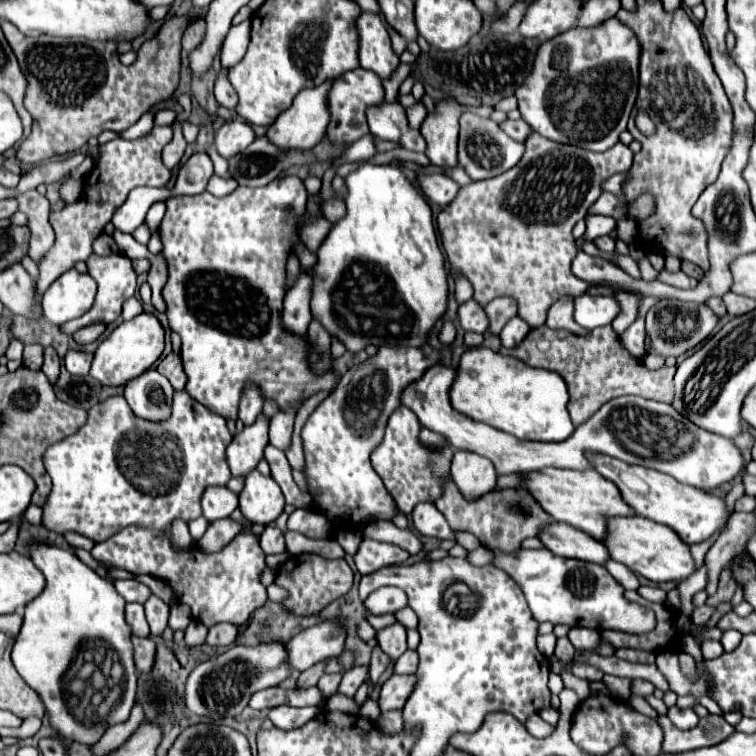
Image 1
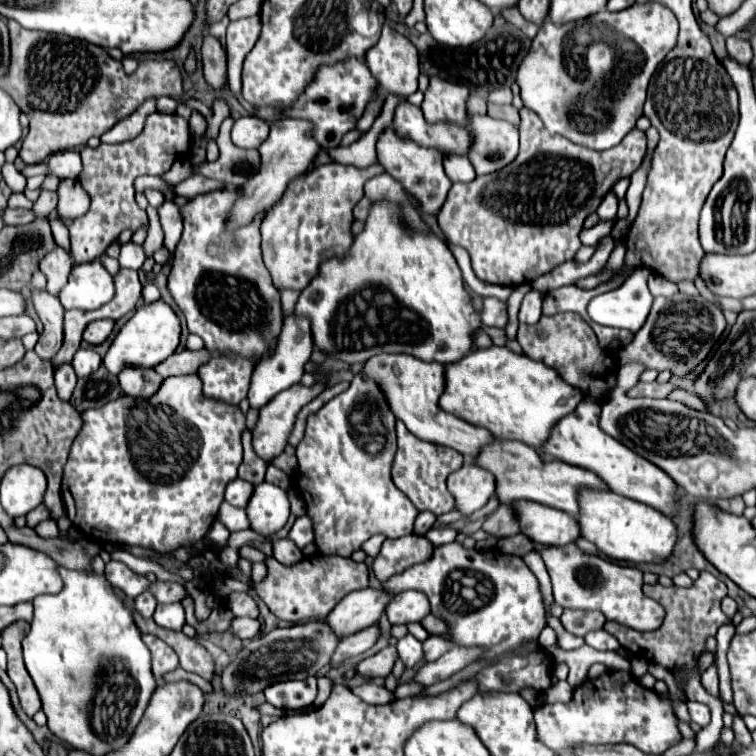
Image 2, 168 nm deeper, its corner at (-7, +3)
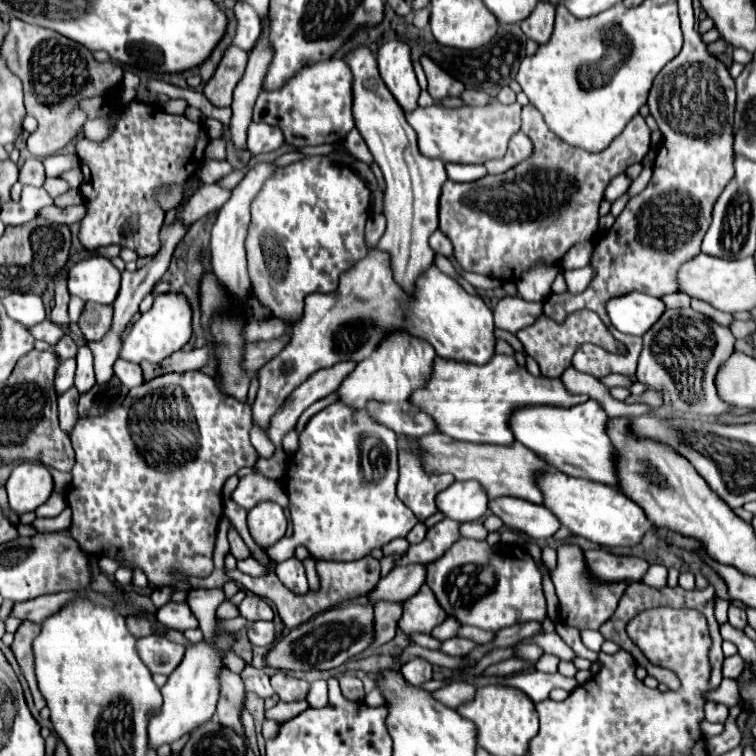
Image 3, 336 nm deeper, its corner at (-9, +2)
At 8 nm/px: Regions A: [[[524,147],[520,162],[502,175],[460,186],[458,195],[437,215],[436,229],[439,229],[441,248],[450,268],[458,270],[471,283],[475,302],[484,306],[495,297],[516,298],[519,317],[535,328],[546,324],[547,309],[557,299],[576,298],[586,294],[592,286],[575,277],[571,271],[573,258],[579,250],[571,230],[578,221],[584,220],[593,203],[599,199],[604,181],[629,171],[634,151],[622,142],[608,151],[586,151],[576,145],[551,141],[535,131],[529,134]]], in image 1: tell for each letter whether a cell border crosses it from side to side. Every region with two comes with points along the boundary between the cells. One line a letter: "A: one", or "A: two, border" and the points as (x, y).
A: one

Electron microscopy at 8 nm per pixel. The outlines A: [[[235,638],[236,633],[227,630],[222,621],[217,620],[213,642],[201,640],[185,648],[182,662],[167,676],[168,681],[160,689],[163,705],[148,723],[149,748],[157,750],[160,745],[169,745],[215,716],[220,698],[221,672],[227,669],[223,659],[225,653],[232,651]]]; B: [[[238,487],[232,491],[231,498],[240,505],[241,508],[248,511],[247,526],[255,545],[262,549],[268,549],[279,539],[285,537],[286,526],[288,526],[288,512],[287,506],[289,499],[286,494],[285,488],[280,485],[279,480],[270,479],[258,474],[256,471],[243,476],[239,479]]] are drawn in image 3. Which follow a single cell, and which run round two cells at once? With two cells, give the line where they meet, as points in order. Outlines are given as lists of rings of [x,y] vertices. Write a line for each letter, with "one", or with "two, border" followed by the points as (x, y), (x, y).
A: one
B: two, border (285, 510), (276, 502), (265, 500), (258, 502), (248, 511)

